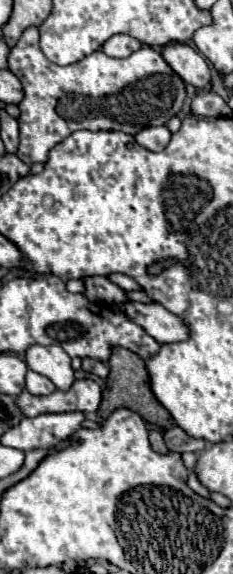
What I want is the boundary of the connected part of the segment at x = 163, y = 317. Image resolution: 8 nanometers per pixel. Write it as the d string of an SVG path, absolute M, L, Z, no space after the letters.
M126 301L126 305L112 305L112 307L120 309L158 343L184 341L188 337L188 327L158 303Z

